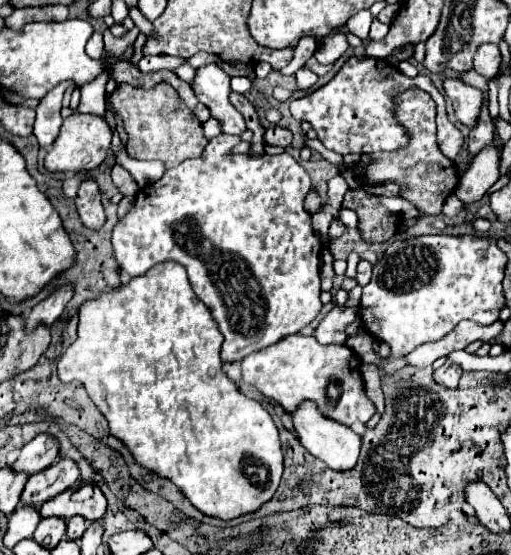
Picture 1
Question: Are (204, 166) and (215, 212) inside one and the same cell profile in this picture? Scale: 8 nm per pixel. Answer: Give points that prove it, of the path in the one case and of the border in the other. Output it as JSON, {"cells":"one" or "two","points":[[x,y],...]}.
{"cells":"one","points":[[215,187]]}

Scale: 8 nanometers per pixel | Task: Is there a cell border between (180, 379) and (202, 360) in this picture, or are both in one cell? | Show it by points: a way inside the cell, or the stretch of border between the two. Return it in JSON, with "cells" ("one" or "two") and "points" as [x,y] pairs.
{"cells":"one","points":[[188,368]]}

